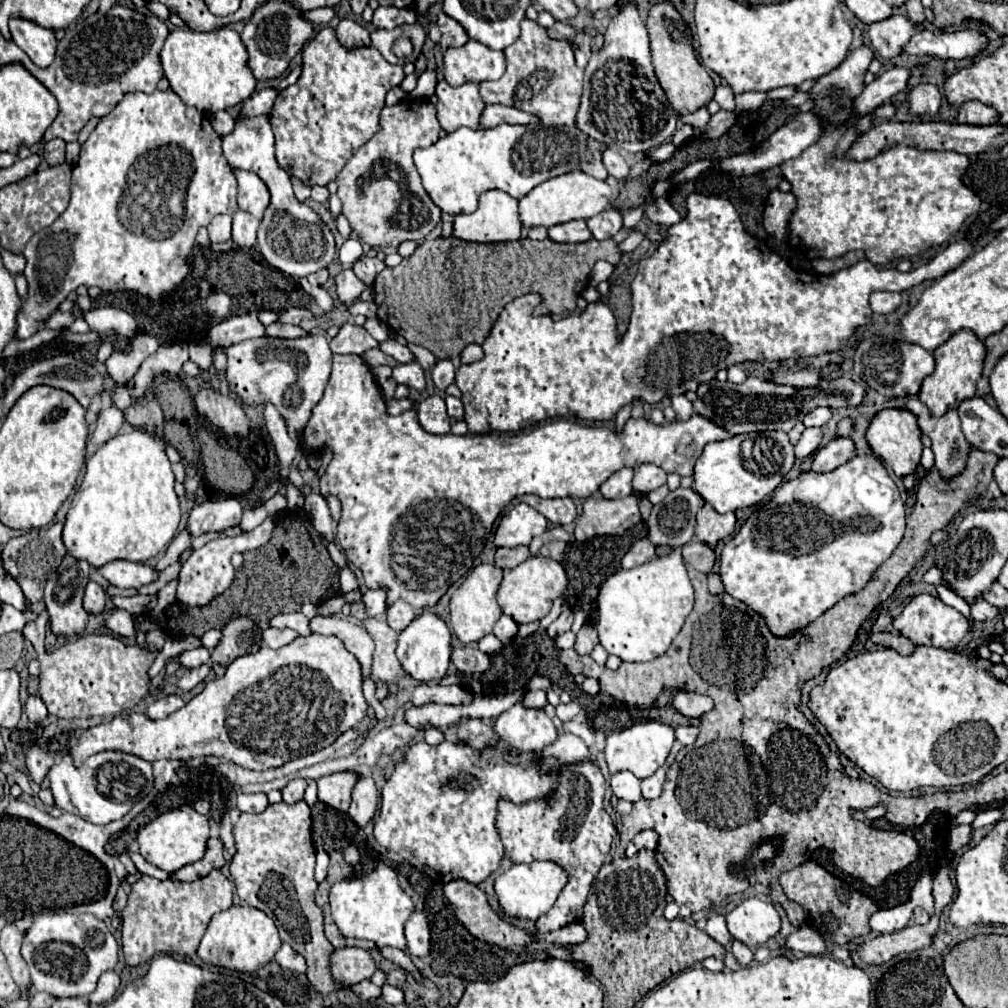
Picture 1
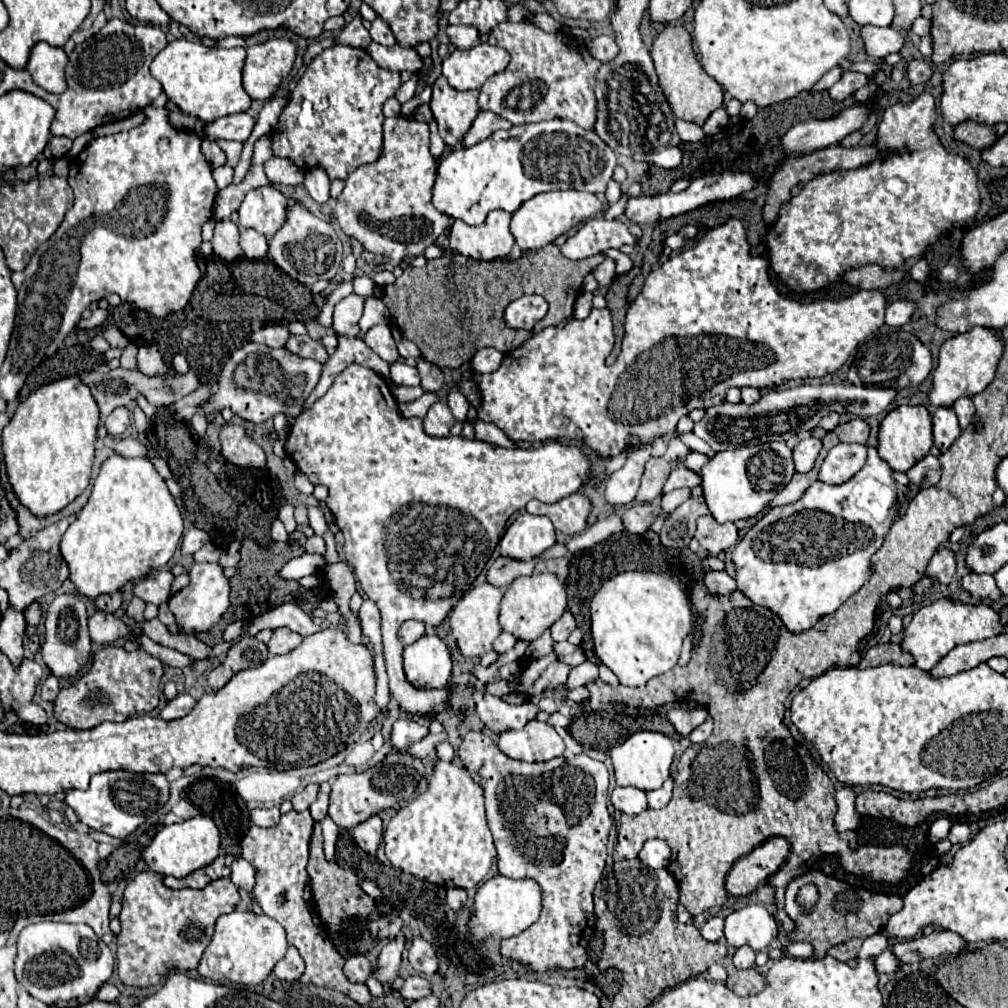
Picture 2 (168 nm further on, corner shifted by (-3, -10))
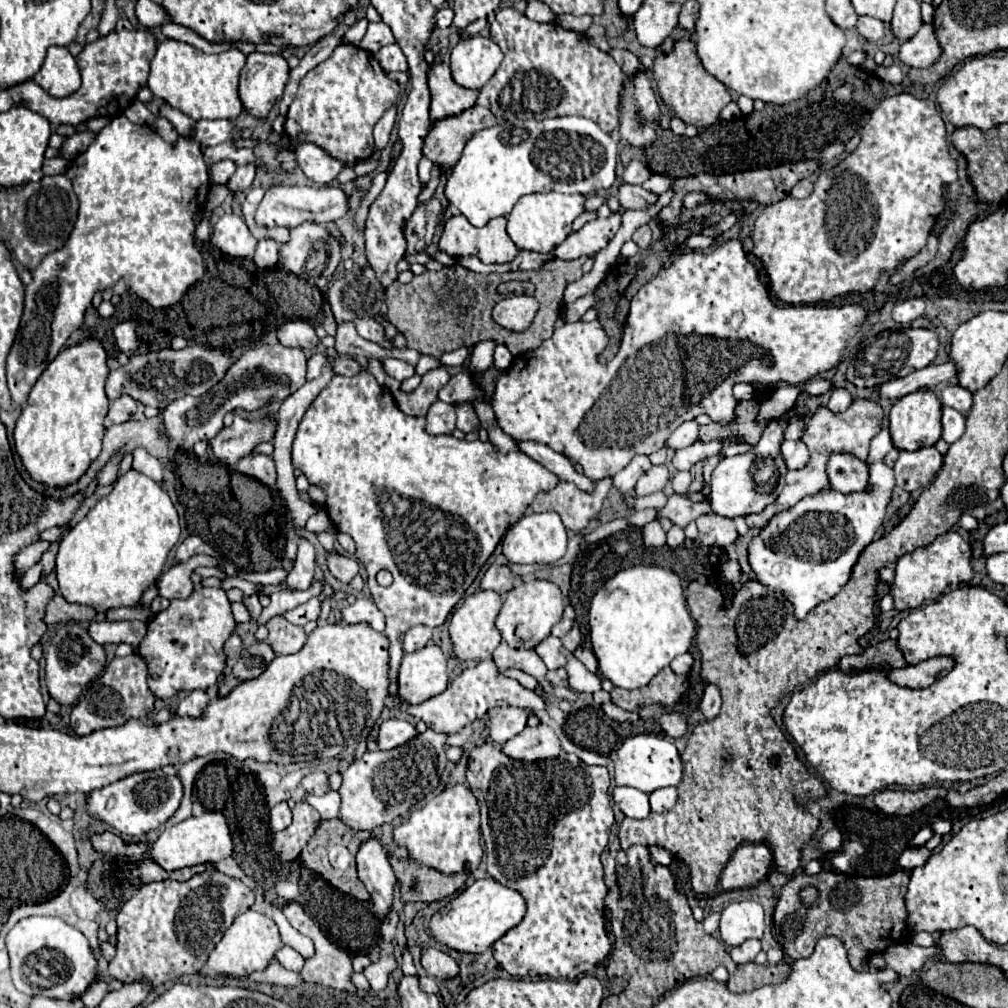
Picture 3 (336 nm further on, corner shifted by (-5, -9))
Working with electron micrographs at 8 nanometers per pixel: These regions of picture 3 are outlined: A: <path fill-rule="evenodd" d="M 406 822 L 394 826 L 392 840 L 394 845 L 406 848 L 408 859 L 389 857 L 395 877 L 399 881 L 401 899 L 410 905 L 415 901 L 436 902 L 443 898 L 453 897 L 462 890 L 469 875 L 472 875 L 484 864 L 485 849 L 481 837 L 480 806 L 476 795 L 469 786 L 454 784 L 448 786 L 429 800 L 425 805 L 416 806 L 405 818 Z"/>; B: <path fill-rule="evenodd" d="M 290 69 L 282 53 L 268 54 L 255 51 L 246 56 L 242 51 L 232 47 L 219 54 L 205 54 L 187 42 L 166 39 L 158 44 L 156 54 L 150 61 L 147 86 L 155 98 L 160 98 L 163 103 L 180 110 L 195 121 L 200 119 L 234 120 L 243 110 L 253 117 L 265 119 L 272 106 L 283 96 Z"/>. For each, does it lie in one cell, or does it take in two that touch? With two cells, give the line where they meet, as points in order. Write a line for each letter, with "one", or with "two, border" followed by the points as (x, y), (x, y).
A: two, border (408, 858), (428, 868), (437, 869), (442, 873), (467, 872), (469, 874)
B: two, border (247, 56), (238, 75), (238, 95), (245, 109)

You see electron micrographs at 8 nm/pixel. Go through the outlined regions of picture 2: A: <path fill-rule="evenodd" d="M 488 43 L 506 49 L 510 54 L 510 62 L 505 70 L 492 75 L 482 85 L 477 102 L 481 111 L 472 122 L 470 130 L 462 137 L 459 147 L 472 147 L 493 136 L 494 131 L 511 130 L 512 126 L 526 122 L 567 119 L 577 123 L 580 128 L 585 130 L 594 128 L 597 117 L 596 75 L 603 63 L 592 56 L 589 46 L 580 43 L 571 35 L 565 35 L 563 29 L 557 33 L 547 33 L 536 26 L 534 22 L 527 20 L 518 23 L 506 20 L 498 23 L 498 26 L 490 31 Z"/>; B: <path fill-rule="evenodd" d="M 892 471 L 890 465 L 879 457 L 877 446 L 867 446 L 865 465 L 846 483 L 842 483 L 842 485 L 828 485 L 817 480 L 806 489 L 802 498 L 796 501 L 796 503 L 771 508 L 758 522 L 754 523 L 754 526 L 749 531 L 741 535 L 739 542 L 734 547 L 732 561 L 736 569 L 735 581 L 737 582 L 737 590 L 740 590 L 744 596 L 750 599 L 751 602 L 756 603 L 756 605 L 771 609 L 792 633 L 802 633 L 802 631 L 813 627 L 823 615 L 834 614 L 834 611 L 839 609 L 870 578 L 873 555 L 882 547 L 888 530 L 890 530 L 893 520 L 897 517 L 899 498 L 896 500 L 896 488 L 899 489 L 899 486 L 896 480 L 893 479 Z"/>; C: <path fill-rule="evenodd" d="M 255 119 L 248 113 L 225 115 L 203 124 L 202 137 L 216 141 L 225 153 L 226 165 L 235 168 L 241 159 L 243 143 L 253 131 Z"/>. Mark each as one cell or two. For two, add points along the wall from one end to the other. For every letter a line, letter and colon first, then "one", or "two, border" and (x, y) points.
A: two, border (481, 111), (491, 110), (506, 118), (513, 125)
B: one
C: two, border (216, 141), (219, 139), (233, 139), (242, 144)

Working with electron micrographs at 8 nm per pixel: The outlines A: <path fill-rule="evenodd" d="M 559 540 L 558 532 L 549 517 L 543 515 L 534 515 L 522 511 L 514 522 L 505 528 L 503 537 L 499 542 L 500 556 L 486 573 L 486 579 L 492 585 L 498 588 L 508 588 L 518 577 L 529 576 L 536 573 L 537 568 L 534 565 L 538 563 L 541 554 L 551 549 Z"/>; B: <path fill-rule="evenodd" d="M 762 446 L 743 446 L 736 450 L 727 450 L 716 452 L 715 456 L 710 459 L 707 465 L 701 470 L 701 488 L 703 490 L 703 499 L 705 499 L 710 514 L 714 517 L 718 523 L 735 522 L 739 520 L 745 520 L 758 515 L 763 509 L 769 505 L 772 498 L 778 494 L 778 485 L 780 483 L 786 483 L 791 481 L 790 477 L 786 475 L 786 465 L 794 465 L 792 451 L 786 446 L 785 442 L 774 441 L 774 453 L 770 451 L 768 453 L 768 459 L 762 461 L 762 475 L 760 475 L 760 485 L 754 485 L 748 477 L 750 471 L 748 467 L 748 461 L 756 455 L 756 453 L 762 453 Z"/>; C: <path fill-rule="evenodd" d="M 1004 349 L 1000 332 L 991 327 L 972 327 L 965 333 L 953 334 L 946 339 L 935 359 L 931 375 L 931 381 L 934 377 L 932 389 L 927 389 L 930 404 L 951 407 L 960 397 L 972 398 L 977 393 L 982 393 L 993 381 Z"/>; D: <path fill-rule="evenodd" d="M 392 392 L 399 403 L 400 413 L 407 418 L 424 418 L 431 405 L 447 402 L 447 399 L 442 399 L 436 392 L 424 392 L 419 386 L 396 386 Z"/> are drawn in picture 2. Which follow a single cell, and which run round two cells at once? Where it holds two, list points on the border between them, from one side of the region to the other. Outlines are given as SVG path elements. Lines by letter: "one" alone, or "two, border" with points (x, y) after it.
A: two, border (500, 556), (503, 555), (522, 561), (535, 557), (538, 559)
B: one
C: one
D: two, border (425, 392), (409, 402), (399, 404)

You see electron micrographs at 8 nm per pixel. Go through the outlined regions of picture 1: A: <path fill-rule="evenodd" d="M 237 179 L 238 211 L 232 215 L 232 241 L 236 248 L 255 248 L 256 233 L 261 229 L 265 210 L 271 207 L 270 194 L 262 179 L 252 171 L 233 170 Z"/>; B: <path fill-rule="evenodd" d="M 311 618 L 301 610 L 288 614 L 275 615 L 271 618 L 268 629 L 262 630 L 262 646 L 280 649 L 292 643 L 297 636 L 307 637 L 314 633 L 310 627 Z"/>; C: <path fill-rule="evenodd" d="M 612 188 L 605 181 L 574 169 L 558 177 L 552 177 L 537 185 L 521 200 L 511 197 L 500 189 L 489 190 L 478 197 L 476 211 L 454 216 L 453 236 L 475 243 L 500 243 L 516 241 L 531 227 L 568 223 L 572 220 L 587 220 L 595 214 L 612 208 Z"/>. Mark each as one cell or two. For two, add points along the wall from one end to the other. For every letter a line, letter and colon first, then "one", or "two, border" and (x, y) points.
A: two, border (238, 210), (250, 212), (260, 221)
B: two, border (270, 626), (291, 628), (298, 635)
C: two, border (519, 200), (518, 216), (525, 230)

